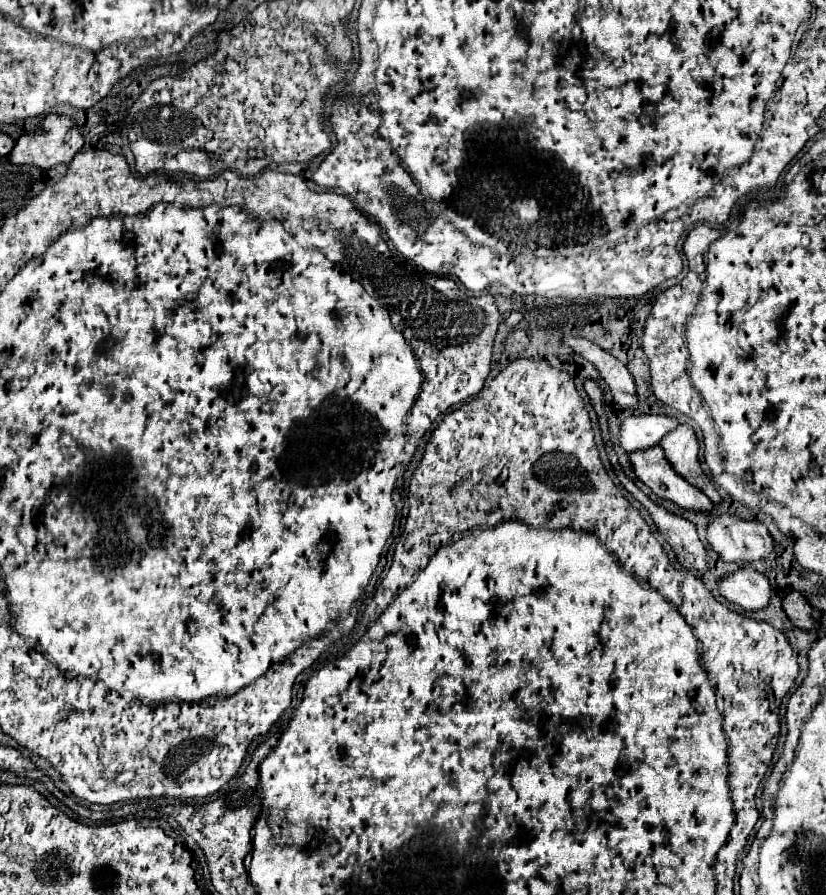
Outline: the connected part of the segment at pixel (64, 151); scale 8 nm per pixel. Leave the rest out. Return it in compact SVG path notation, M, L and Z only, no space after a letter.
M47 114L41 120L41 128L31 134L23 134L15 148L11 150L11 162L15 164L33 164L39 168L51 168L55 164L69 164L73 156L81 150L83 146L83 134L81 128L75 124L75 120L69 120L65 114Z

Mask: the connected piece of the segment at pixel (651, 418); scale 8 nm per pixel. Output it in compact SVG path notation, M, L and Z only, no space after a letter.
M631 414L621 424L621 446L631 450L645 450L657 446L665 434L679 426L677 418L663 414Z

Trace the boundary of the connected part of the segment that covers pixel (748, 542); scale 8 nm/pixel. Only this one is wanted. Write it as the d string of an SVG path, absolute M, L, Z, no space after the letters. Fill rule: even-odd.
M731 514L717 516L709 522L707 540L725 562L763 560L773 552L769 530L757 520L741 520Z

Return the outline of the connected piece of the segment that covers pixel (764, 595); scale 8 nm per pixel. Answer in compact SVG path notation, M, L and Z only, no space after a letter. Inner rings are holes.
M753 566L741 568L731 576L719 580L719 592L743 610L763 610L771 598L771 586L765 574Z

